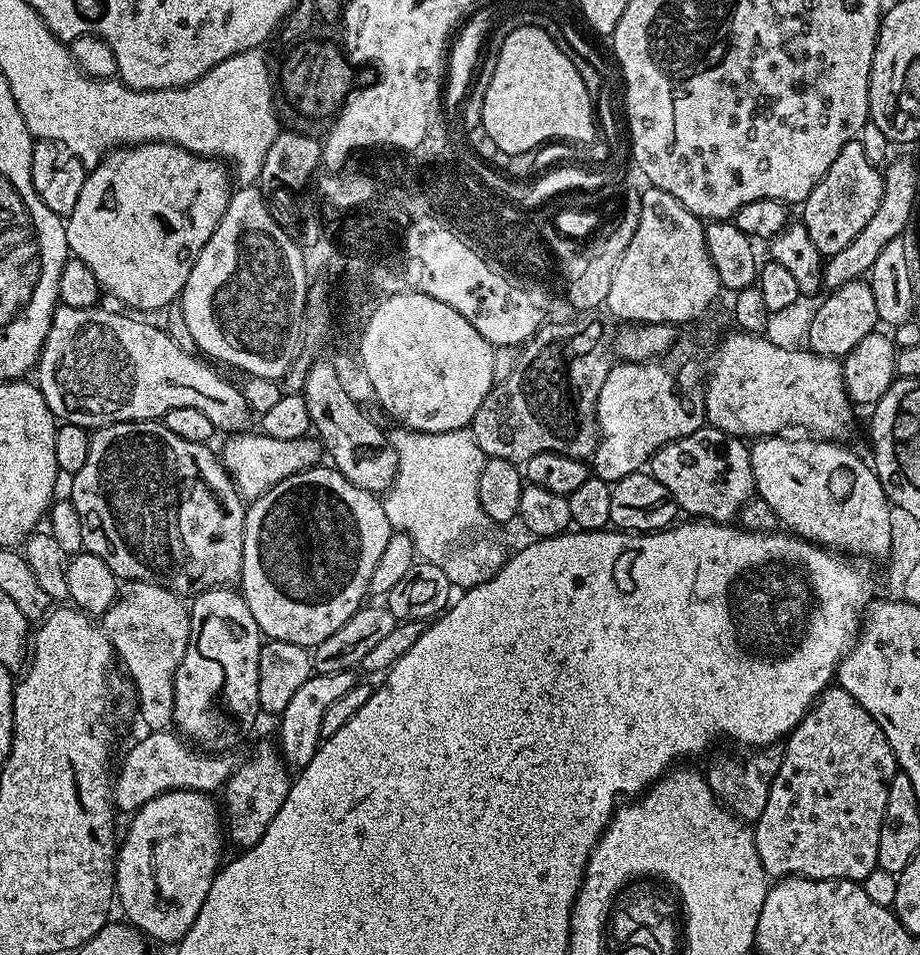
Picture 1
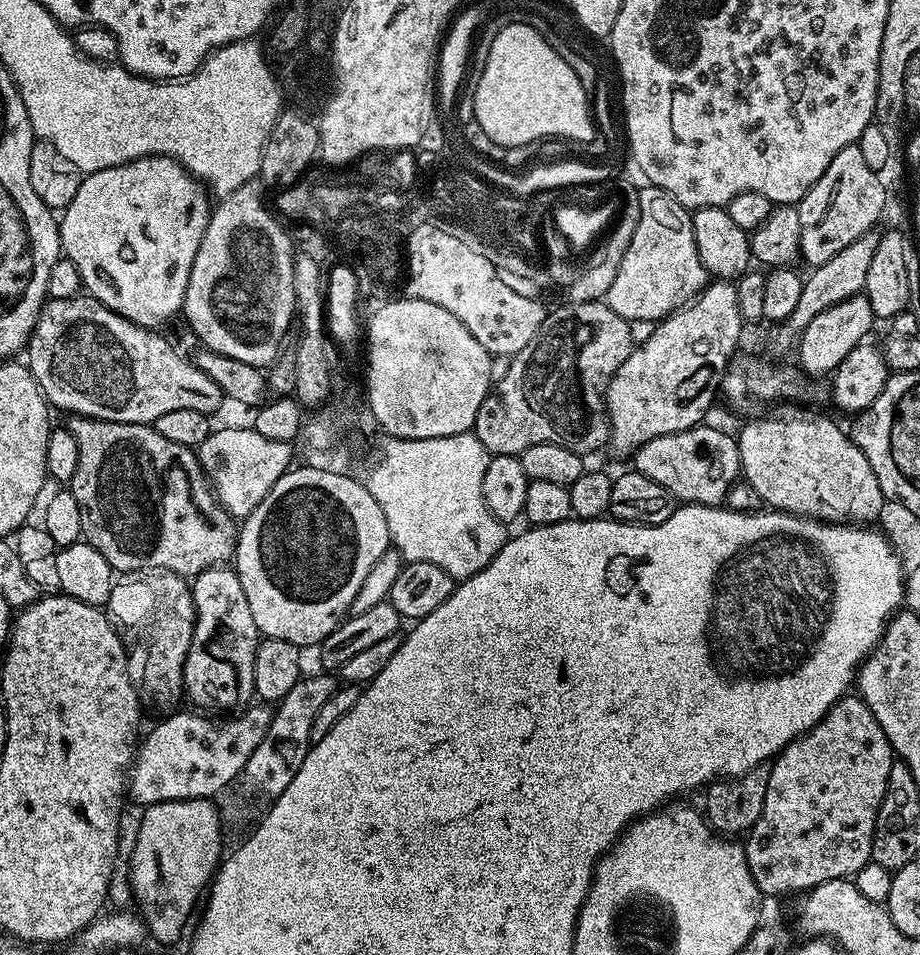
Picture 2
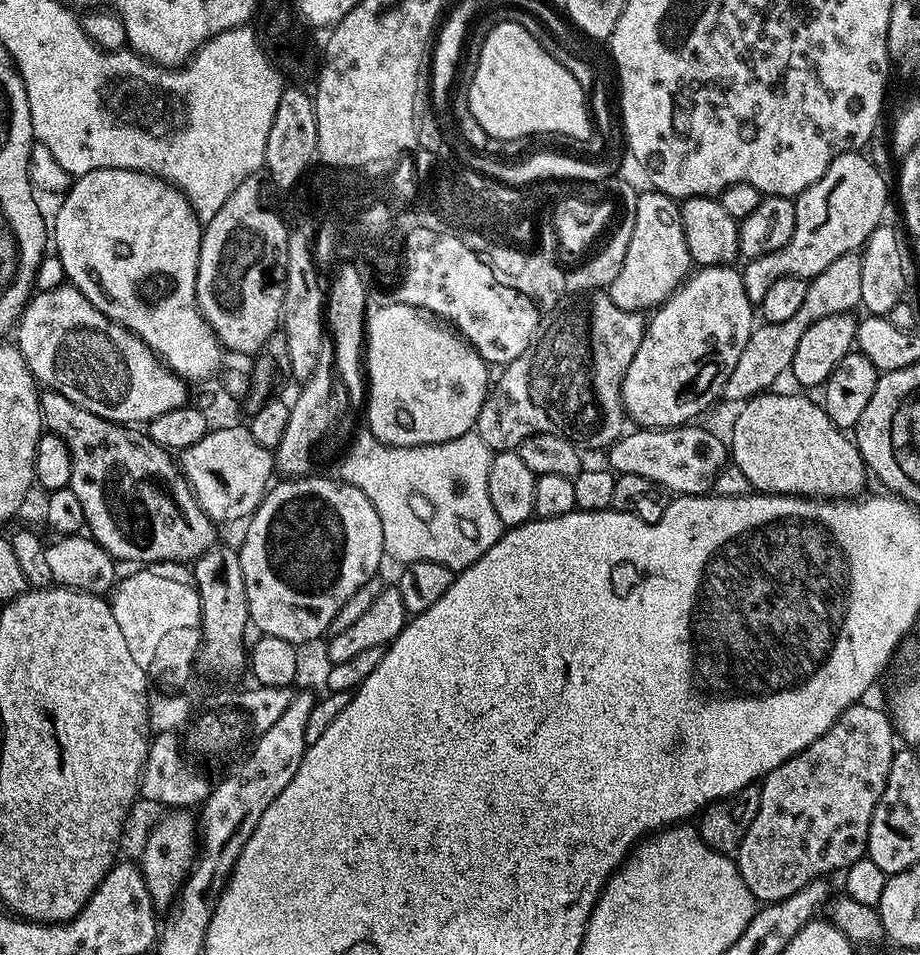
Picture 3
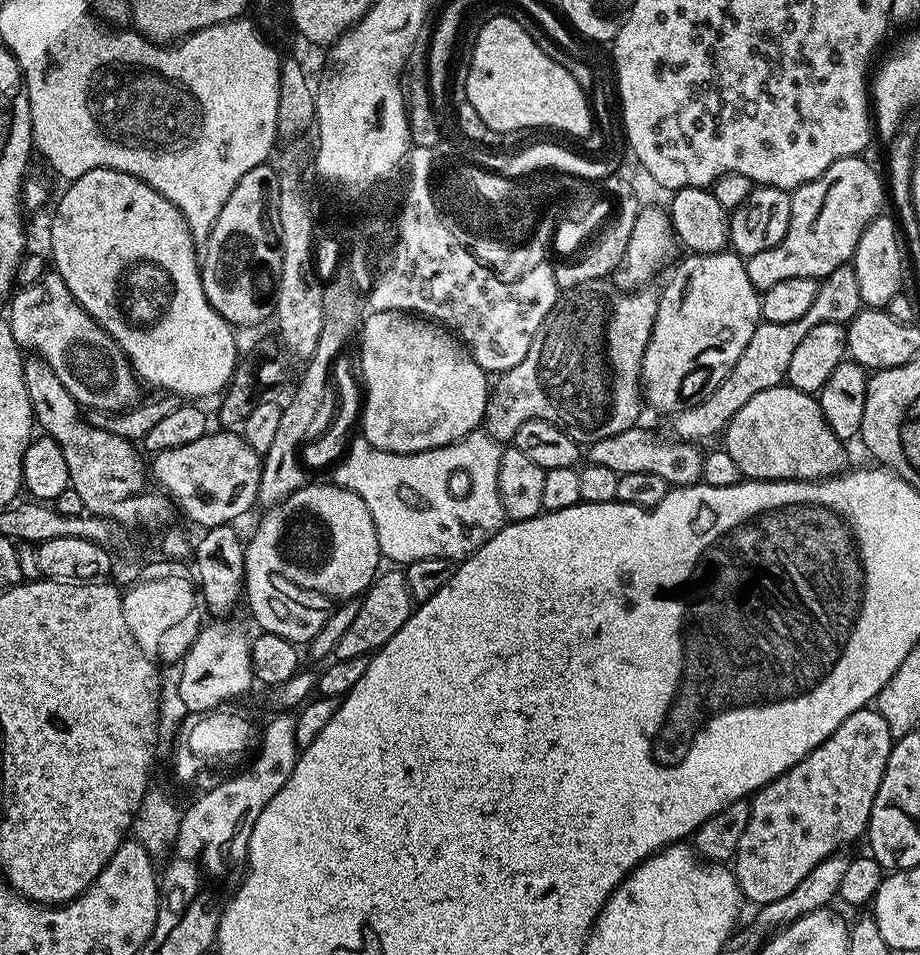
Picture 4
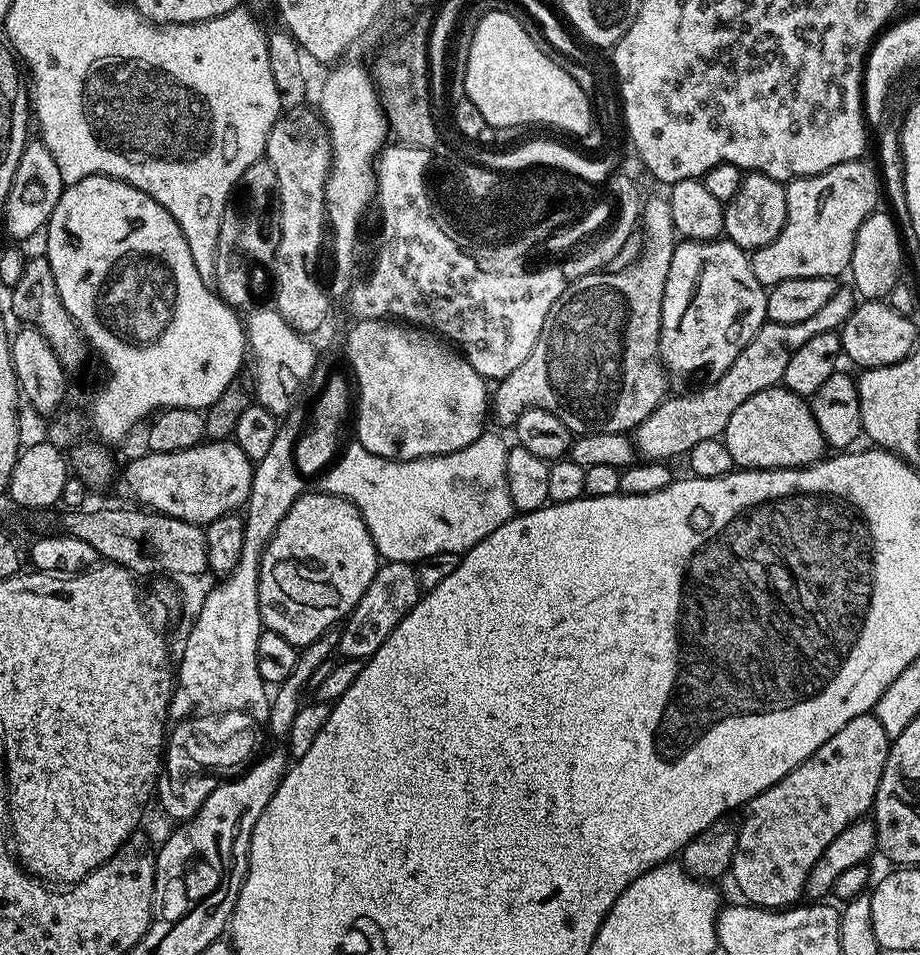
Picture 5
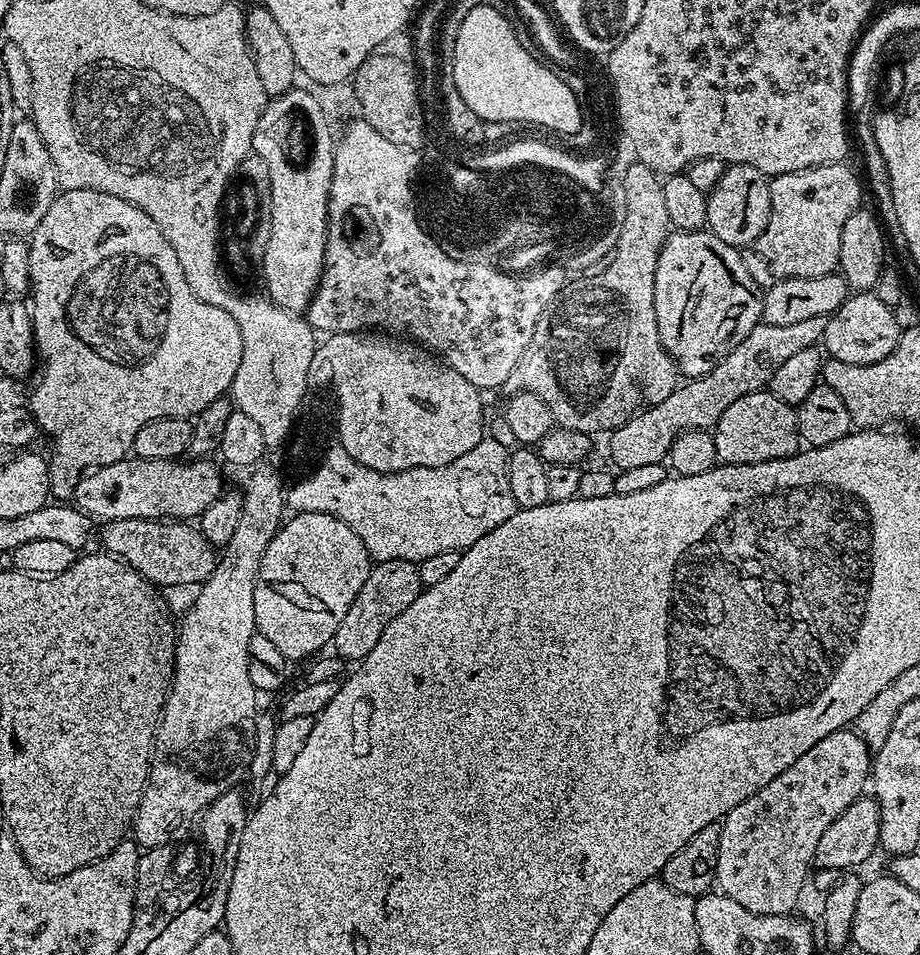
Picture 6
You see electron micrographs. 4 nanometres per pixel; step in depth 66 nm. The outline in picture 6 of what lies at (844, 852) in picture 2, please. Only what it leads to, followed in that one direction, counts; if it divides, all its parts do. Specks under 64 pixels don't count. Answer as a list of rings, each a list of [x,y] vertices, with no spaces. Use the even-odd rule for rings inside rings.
[[[841,730],[822,738],[818,746],[810,746],[810,750],[806,750],[794,766],[782,770],[774,782],[766,782],[766,786],[746,798],[746,802],[738,802],[722,821],[723,842],[716,871],[719,891],[754,914],[793,915],[797,911],[800,892],[806,888],[806,881],[813,871],[822,834],[826,834],[830,824],[854,801],[865,795],[864,787],[867,784],[869,787],[873,763],[874,752],[868,740],[859,731]]]

